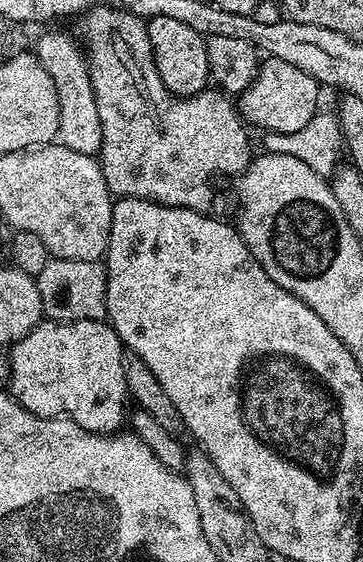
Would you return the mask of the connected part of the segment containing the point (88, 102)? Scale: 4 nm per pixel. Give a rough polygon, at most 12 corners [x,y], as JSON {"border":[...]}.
{"border":[[62,30],[36,53],[60,100],[57,141],[102,149],[100,112],[83,47]]}

